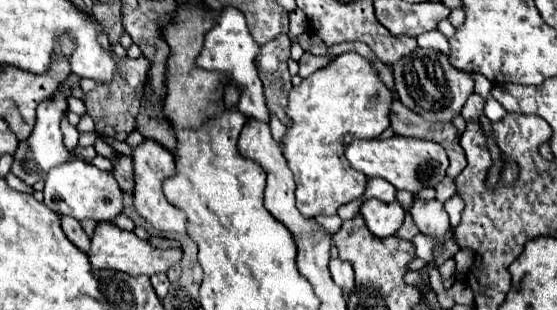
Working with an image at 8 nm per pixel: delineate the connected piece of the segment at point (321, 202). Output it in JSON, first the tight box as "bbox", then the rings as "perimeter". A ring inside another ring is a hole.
{"bbox":[284,51,394,217],"perimeter":[[[356,51],[342,53],[334,57],[334,61],[310,77],[306,77],[298,87],[290,89],[288,95],[288,117],[294,121],[284,137],[284,157],[288,167],[296,179],[296,207],[304,217],[316,215],[336,215],[336,209],[344,203],[350,203],[362,197],[366,189],[364,173],[358,173],[350,167],[344,157],[346,145],[354,139],[376,139],[384,129],[390,127],[390,105],[394,101],[394,93],[380,81],[376,67],[372,61],[362,57]]]}

